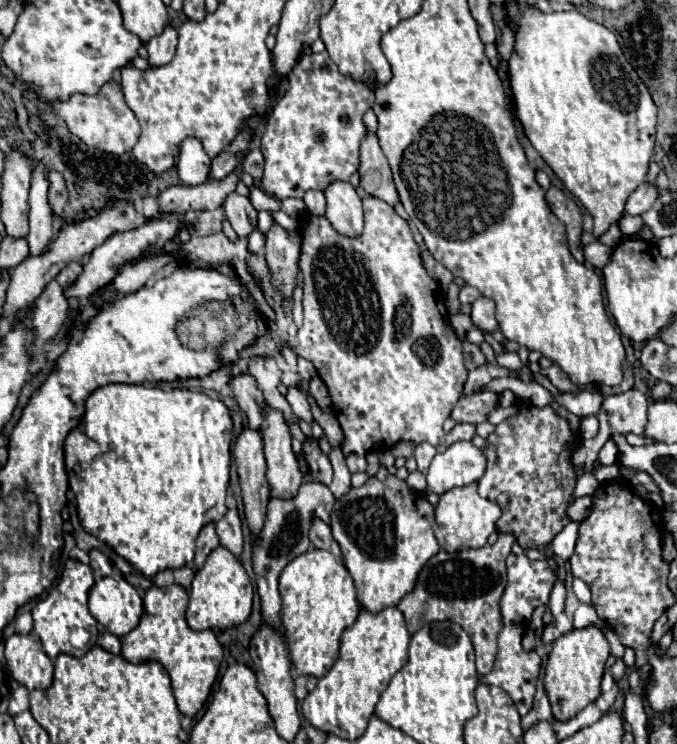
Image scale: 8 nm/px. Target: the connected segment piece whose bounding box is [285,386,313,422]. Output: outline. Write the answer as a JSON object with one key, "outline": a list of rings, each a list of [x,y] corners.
{"outline":[[[291,386],[285,398],[287,398],[287,402],[291,404],[291,408],[293,408],[293,414],[295,414],[297,418],[303,418],[305,422],[311,422],[311,420],[313,420],[313,414],[311,414],[311,406],[309,406],[307,398],[305,398],[305,396],[299,392],[299,388]]]}

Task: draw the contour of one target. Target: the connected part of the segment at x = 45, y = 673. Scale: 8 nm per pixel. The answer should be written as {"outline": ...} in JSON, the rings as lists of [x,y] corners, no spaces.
{"outline":[[[13,634],[11,638],[7,638],[5,642],[5,660],[7,660],[7,668],[11,670],[13,678],[23,684],[27,690],[47,690],[53,682],[53,662],[49,660],[49,656],[43,652],[43,646],[39,644],[39,638],[35,634]]]}

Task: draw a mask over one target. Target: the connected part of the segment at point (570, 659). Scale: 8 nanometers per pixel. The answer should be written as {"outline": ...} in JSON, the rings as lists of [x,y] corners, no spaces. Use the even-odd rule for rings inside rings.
{"outline":[[[573,628],[569,634],[559,636],[553,642],[551,654],[545,666],[545,692],[551,700],[555,720],[569,720],[581,712],[587,704],[595,702],[601,694],[599,684],[603,678],[605,662],[609,658],[609,642],[601,628]]]}

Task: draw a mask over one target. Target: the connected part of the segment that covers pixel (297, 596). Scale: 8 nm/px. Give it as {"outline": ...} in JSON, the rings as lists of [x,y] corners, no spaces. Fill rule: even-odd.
{"outline":[[[309,548],[285,566],[279,576],[283,598],[281,624],[291,652],[291,662],[299,674],[323,678],[339,658],[339,638],[359,614],[355,584],[345,564],[327,550]]]}

